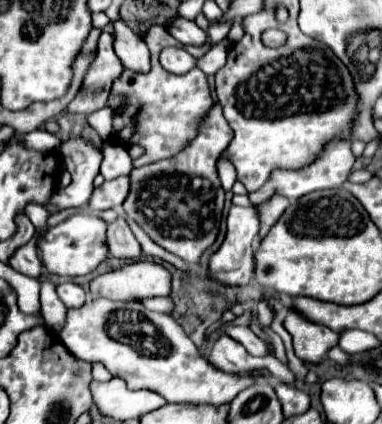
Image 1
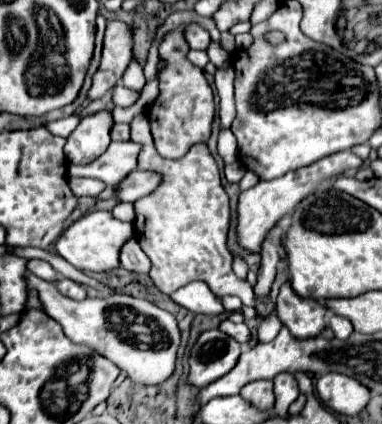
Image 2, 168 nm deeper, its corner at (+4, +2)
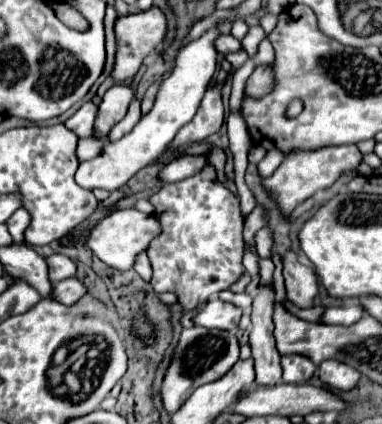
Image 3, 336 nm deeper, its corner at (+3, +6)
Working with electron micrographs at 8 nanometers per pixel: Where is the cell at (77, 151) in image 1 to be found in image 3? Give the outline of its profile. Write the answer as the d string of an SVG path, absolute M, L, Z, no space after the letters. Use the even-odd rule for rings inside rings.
M124 83L112 85L106 91L98 109L98 117L96 117L96 127L94 127L96 137L108 135L108 131L126 115L132 99L134 99L134 89Z

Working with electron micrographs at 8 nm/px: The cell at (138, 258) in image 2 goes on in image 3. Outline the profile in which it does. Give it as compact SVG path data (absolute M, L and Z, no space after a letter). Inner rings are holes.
M146 253L138 255L138 261L136 261L134 269L138 271L138 275L140 275L144 281L150 281L150 279L152 279L152 267L150 267L150 261L148 261Z

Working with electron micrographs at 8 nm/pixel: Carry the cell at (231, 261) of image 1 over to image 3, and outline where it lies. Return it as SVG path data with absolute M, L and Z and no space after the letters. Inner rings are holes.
M338 145L338 147L326 147L316 149L314 153L288 153L288 157L282 161L282 165L274 171L272 177L264 179L264 185L276 195L276 201L284 215L292 213L294 207L308 197L312 197L320 189L328 189L344 171L356 169L362 161L362 153L356 145Z

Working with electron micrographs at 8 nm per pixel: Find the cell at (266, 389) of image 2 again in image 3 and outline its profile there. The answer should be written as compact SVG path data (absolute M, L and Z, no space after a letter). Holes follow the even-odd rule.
M260 287L258 295L252 303L252 331L250 331L250 347L252 347L252 359L256 369L256 383L258 385L278 385L282 379L282 367L280 367L280 353L274 343L274 293L268 287Z

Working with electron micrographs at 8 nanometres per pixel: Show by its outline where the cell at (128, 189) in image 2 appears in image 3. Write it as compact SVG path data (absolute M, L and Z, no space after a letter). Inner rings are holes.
M208 153L202 155L184 155L176 161L172 161L170 165L166 165L160 173L160 181L162 183L174 183L174 181L182 181L186 177L192 177L194 173L198 173L200 169L204 169L208 163Z

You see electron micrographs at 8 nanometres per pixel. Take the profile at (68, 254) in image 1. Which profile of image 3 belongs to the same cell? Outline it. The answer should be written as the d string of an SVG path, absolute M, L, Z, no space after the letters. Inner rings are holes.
M116 209L114 213L106 215L102 221L98 221L92 229L92 233L88 235L88 247L92 249L92 253L102 259L106 265L120 269L120 271L128 271L134 267L134 261L138 257L138 253L146 251L150 241L154 237L158 237L158 233L162 233L158 221L154 215L142 213L138 209Z

